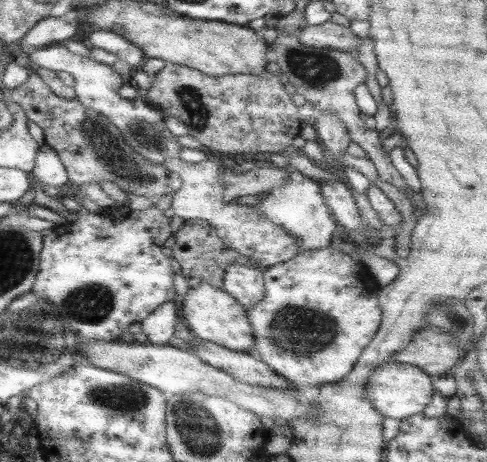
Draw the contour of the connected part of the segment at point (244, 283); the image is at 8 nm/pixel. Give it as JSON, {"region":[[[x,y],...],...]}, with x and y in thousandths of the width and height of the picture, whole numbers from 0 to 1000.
{"region":[[[487,569],[468,574],[456,600],[456,628],[507,669],[538,645],[538,584]]]}

